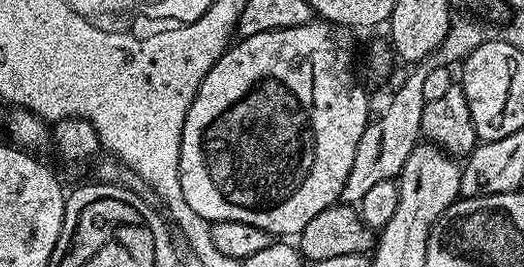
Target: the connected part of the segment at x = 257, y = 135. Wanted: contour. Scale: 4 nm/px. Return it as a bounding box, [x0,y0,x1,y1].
[179,18,371,238]

